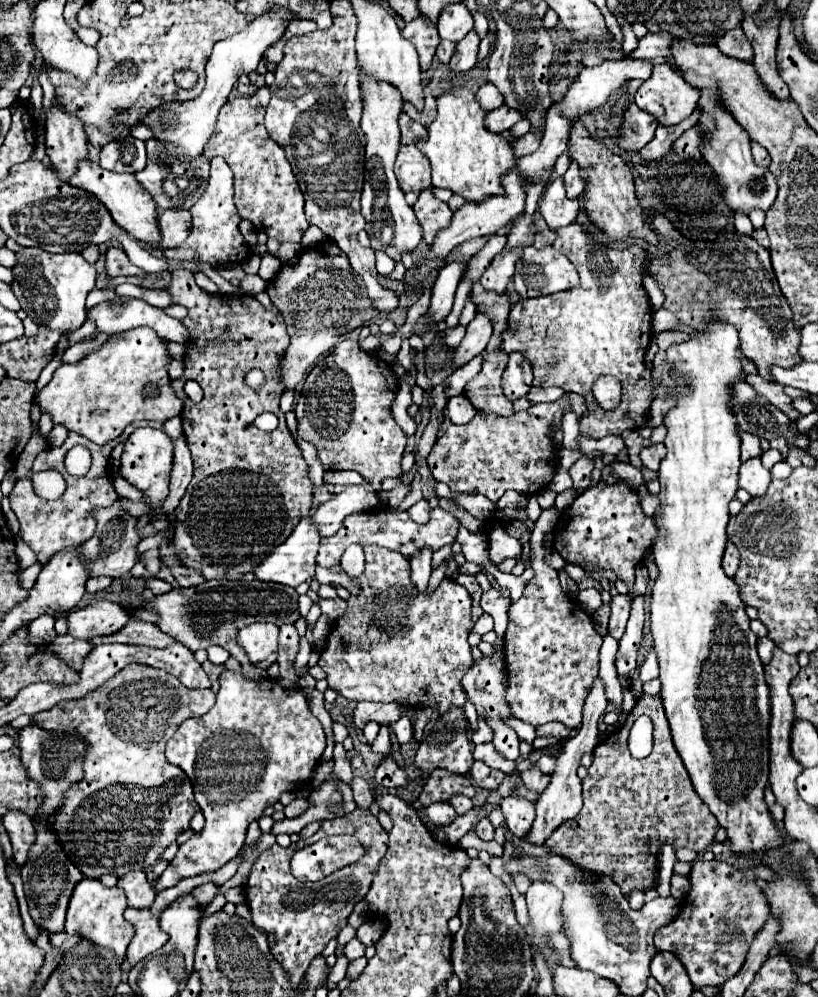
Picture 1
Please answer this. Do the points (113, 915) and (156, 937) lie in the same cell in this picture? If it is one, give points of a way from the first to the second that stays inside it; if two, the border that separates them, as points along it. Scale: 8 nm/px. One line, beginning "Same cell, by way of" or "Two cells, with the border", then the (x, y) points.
Two cells, with the border (127, 958), (128, 947), (135, 933), (135, 927), (133, 926), (133, 924), (127, 922), (127, 920), (125, 920), (124, 917), (125, 910), (128, 907)

